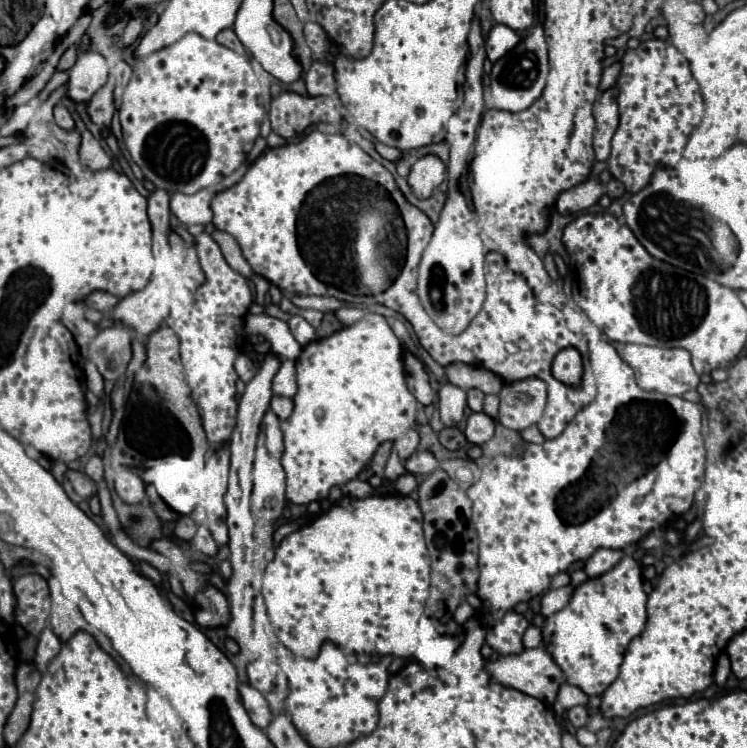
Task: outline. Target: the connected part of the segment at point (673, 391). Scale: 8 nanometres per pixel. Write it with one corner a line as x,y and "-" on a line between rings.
625,345
623,359
631,365
637,377
637,385
647,391
659,391
665,395
683,395
689,389
697,389
699,375
691,365
691,355
685,349
665,349
649,345

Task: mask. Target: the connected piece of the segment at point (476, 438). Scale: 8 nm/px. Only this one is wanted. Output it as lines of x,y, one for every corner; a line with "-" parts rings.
471,413
467,417
467,427
465,427
465,437
469,443
483,445
493,437
495,431
495,419
489,417
487,413

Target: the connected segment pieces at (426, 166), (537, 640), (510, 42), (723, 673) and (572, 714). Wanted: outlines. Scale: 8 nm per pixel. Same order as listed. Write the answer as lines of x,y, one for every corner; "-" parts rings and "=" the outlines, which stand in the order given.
425,155
413,163
407,181
417,197
427,199
445,179
445,171
447,167
437,155
=
529,625
525,635
523,635
523,645
529,649
529,647
539,647
541,645
541,629
535,627
535,625
=
493,25
493,29
489,31
489,37
487,37
487,57
491,61
497,61
501,59
507,51
511,51
511,47
515,47
519,43
519,35
509,29
507,25
=
721,655
719,661
715,665
715,681
717,685
723,685
731,674
730,659
727,659
727,655
=
573,707
573,709
569,709
567,721
569,721
571,727
575,727
575,729
585,727
585,725
587,725
587,709
585,709
585,707

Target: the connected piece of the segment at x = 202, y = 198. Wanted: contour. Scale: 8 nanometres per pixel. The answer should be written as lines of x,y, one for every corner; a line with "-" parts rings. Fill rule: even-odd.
201,189
193,195
185,195
185,193
173,193
171,195
171,213
183,223
183,225
207,225
213,219
211,213
211,199
213,193
207,189

